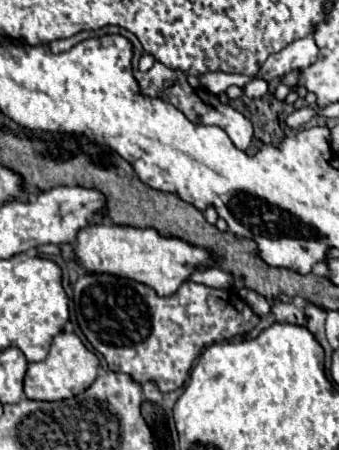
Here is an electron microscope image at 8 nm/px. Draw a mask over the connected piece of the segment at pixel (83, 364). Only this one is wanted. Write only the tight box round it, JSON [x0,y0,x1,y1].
[24,333,98,401]

